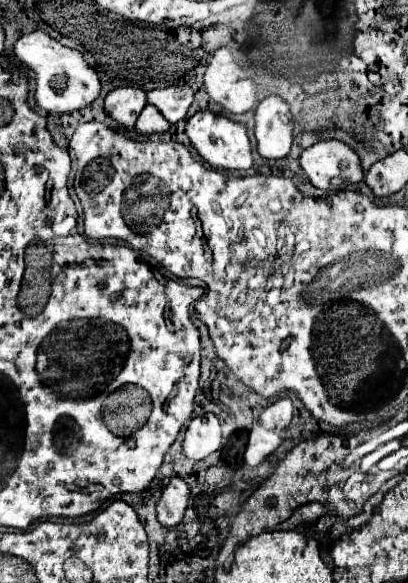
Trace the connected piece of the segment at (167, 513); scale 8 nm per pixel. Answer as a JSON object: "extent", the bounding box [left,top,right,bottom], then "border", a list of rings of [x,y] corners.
{"extent":[156,475,190,527],"border":[[[174,475],[170,479],[170,483],[164,487],[162,491],[162,497],[156,505],[156,513],[158,513],[158,521],[164,525],[164,527],[174,527],[182,521],[184,517],[184,509],[188,505],[188,495],[190,495],[190,489],[188,489],[188,483]]]}

